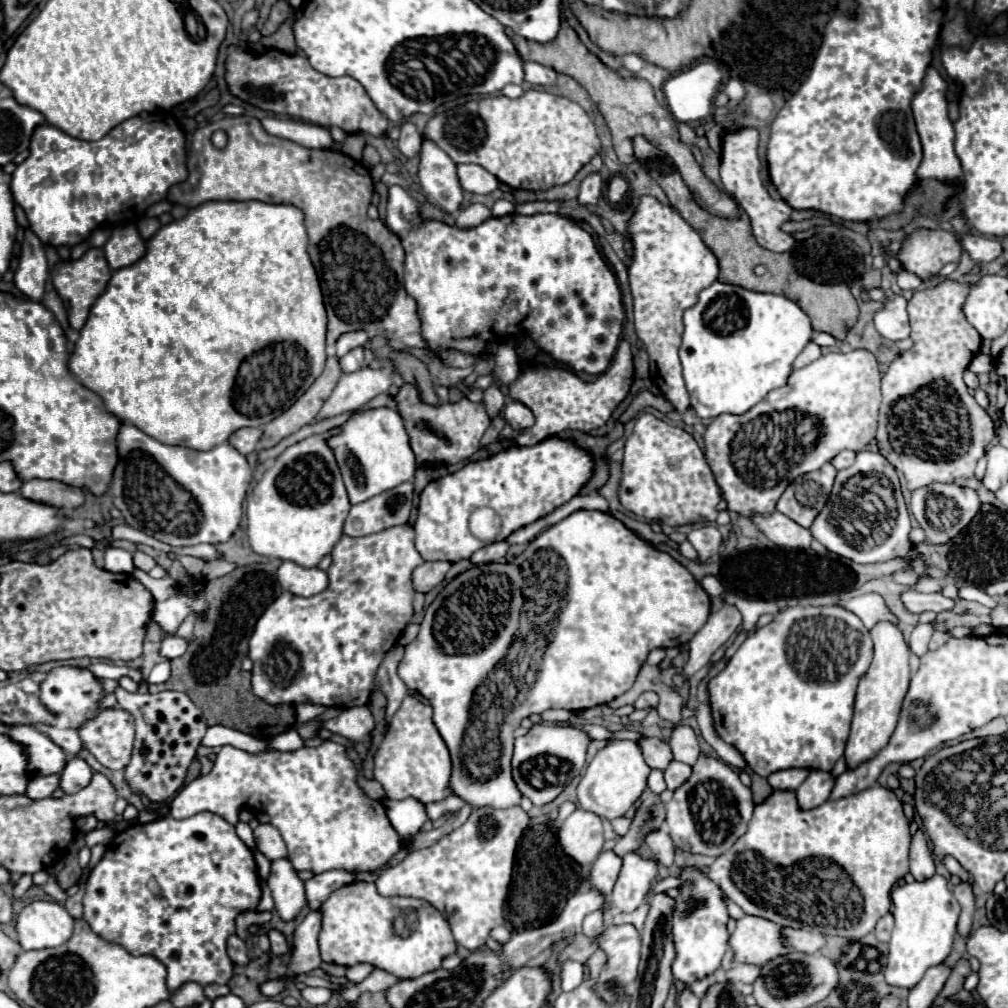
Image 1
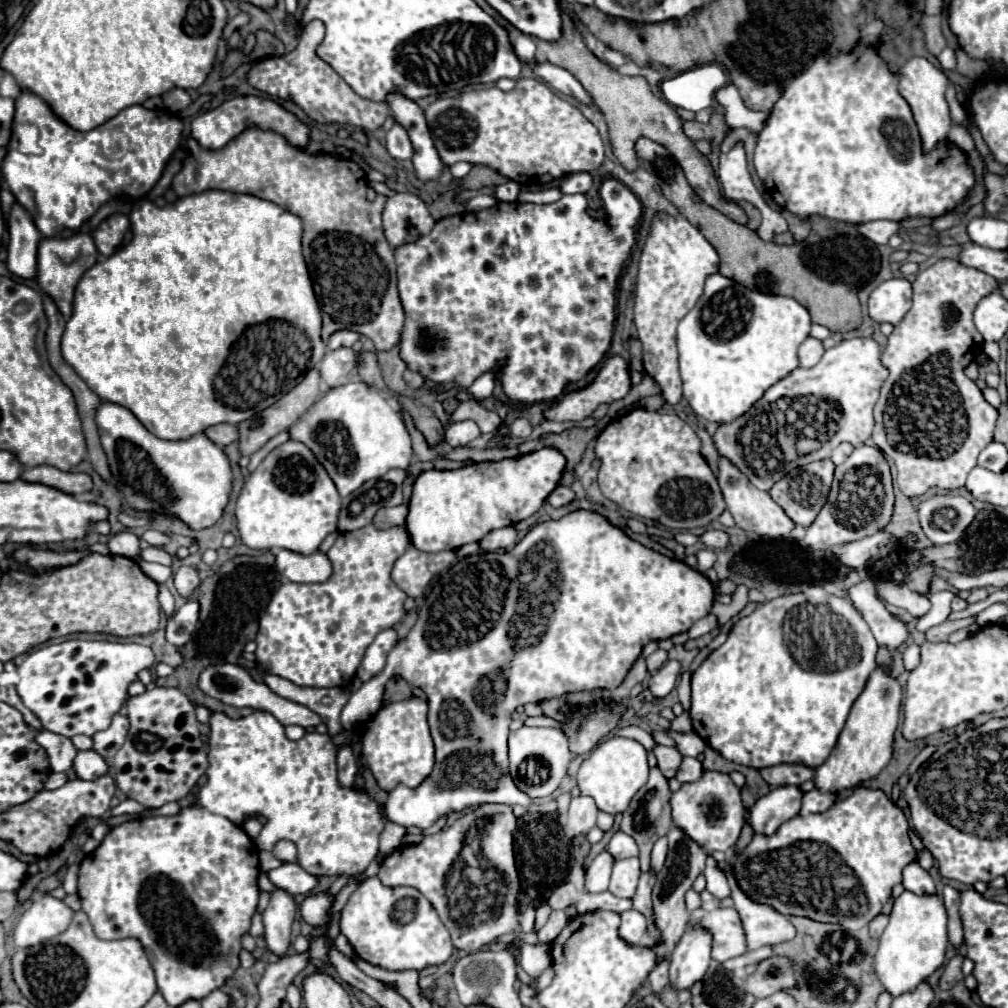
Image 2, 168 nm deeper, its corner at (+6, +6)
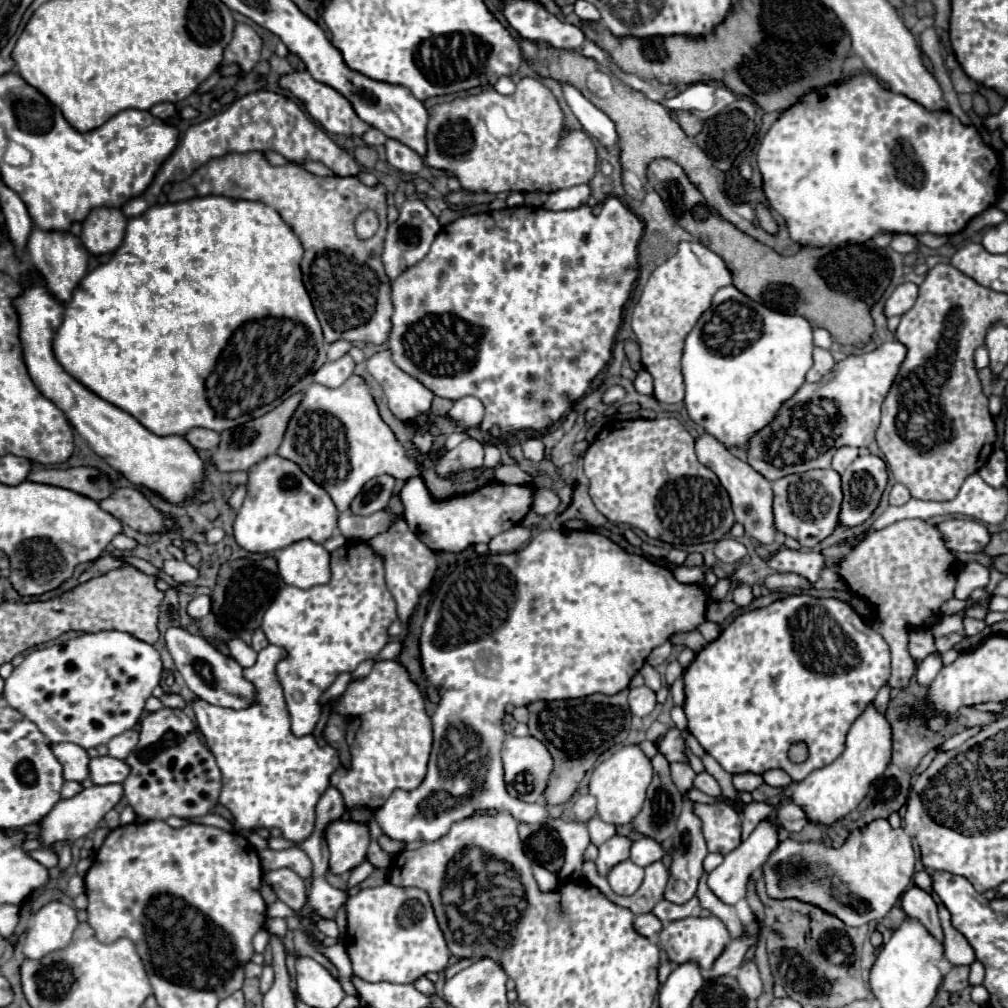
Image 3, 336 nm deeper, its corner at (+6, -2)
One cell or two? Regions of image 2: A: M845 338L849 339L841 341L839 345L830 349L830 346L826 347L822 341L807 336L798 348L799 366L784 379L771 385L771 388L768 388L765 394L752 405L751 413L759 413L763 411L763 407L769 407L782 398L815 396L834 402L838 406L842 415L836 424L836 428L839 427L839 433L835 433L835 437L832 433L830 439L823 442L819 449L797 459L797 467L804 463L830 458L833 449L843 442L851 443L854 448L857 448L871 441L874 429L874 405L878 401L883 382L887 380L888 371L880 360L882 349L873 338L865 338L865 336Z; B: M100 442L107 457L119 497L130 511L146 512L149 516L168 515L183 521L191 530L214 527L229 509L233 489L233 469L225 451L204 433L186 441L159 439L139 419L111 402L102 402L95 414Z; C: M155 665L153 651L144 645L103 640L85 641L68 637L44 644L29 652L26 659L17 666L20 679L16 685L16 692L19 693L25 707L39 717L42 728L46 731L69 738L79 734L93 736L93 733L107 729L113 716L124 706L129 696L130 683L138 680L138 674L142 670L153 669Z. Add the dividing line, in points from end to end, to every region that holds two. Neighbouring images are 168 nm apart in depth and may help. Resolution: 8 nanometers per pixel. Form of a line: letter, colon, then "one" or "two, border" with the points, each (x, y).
A: two, border (826, 347), (813, 366), (799, 366)
B: one
C: one

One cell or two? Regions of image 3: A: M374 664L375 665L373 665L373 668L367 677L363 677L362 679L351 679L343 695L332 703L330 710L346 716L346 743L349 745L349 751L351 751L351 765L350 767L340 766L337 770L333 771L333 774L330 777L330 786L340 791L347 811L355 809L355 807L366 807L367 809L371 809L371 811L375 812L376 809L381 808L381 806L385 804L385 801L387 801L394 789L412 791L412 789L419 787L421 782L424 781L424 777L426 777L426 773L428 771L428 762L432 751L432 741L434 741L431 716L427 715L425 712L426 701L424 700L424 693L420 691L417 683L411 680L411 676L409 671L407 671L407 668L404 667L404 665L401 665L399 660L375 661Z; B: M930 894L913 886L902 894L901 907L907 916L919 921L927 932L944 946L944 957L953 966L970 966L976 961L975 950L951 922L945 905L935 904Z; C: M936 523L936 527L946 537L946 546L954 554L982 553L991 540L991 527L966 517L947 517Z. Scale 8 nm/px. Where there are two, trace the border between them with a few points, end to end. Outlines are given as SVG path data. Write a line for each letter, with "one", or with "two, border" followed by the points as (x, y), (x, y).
A: one
B: two, border (938, 906), (937, 915), (943, 934), (943, 942)
C: one

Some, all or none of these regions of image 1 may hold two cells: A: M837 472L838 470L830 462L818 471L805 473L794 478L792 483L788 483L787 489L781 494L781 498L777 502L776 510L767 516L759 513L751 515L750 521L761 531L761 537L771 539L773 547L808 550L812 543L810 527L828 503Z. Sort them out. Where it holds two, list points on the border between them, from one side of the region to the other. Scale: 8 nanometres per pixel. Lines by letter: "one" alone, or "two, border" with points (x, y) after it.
A: two, border (775, 510), (779, 510), (802, 526), (809, 528)

